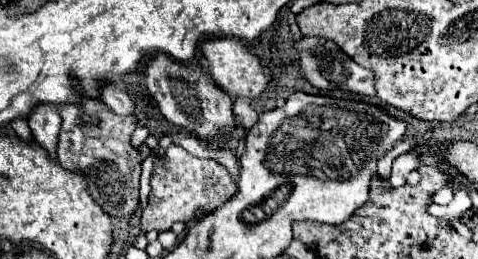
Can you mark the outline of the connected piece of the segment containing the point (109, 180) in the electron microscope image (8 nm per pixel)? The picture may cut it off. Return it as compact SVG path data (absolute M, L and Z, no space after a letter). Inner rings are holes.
M81 97L81 103L61 105L61 133L57 145L57 159L69 171L81 171L87 177L91 197L103 207L107 215L129 221L139 207L139 173L141 157L131 145L131 133L135 131L135 117L115 115L99 99ZM83 115L99 119L95 125L83 123Z

